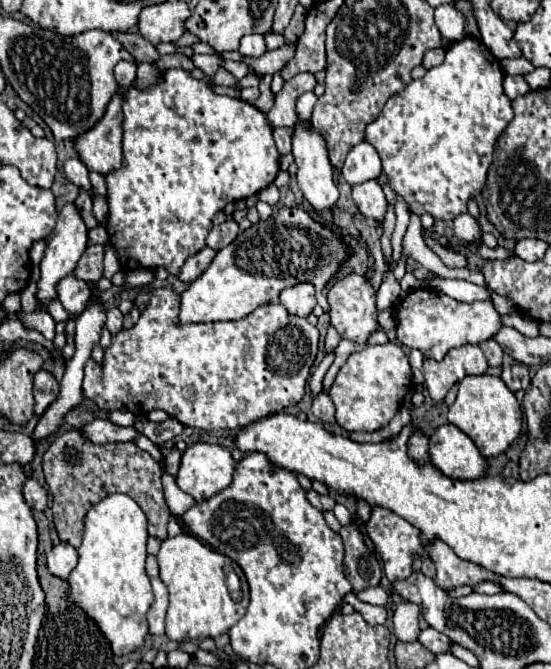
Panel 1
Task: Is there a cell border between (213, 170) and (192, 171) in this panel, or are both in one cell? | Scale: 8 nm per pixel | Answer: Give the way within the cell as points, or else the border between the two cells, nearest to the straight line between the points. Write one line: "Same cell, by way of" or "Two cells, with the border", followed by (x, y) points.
Same cell, by way of (203, 177)

